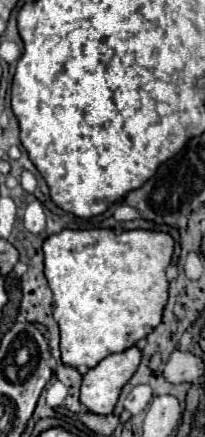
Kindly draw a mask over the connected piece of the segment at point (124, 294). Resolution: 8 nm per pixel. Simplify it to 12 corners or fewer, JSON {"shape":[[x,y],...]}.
{"shape":[[173,238],[45,240],[61,362],[81,374],[161,322]]}

